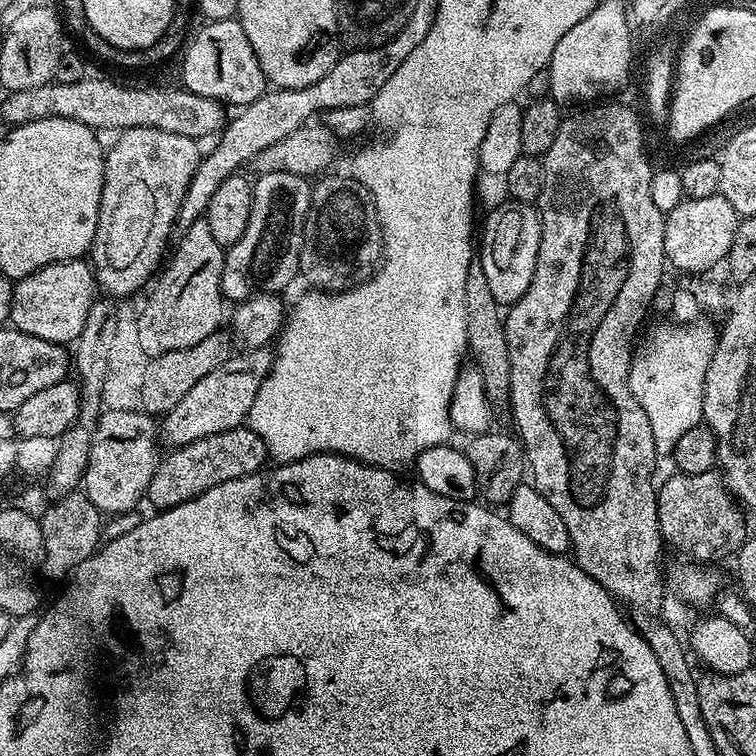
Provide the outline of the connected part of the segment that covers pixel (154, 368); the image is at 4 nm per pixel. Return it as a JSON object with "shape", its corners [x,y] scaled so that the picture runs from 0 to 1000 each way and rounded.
{"shape":[[[287,437],[267,452],[257,452],[257,458],[246,458],[246,463],[225,463],[213,471],[204,471],[189,483],[190,499],[184,499],[184,538],[197,548],[216,548],[230,542],[241,526],[266,500],[272,500],[278,489],[288,489],[308,470],[310,459],[302,451],[296,437]]]}

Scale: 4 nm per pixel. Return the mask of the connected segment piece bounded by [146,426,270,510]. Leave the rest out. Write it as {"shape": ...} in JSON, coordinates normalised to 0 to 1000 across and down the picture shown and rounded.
{"shape":[[[327,563],[294,569],[294,574],[278,574],[278,579],[262,579],[239,593],[228,593],[224,599],[213,607],[204,632],[198,632],[193,652],[194,665],[201,665],[206,675],[229,672],[251,659],[262,659],[262,653],[294,638],[343,624],[357,608],[347,579]]]}

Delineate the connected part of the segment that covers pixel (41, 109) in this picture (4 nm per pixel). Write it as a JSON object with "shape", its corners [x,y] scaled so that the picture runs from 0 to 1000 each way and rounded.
{"shape":[[[148,106],[77,108],[45,114],[45,119],[24,119],[7,126],[5,159],[11,167],[38,164],[61,156],[93,156],[123,172],[132,169],[208,169],[225,177],[255,183],[290,176],[299,163],[298,139],[288,132],[267,130],[242,114],[234,116],[168,116]]]}

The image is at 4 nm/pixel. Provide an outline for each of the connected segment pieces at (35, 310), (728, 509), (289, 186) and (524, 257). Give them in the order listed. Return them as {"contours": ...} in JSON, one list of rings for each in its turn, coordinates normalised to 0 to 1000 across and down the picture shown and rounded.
{"contours":[[[[115,343],[67,349],[17,374],[15,433],[61,452],[94,456],[108,442],[108,431],[114,431],[114,415],[119,415],[119,405],[128,392],[130,377]]],[[[951,623],[929,627],[894,624],[868,652],[868,679],[873,706],[880,721],[906,730],[921,743],[937,743],[940,735],[972,733],[992,708],[984,694],[985,679],[963,648],[959,631]]],[[[347,228],[333,245],[331,294],[325,310],[296,335],[294,384],[302,399],[316,399],[345,386],[369,388],[397,358],[402,295],[413,266],[413,243],[382,228]]],[[[672,267],[668,275],[656,275],[640,291],[640,313],[632,317],[632,348],[638,352],[638,362],[643,362],[643,374],[648,378],[648,389],[653,389],[657,402],[676,405],[701,384],[701,368],[706,368],[706,352],[712,341],[714,324],[714,283],[702,270]]]]}

